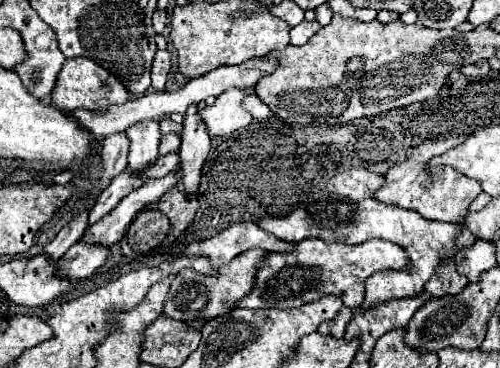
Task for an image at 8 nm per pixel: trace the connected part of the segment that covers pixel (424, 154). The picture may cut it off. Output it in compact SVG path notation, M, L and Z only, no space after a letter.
M447 137L447 139L437 139L437 141L423 141L421 145L417 145L413 149L413 153L399 165L391 167L383 177L385 183L381 189L377 189L377 193L373 193L373 197L377 197L377 201L387 203L387 205L399 205L403 209L411 209L417 211L421 217L425 219L435 219L435 221L447 221L447 223L455 223L461 227L461 233L455 239L457 251L461 249L469 249L469 245L475 243L473 233L469 231L469 227L463 225L465 213L469 209L469 205L473 203L473 199L481 193L481 185L475 179L469 179L457 171L453 171L451 167L437 167L437 169L425 169L425 163L433 157L433 155L441 155L447 149L455 147L461 141L459 137Z

